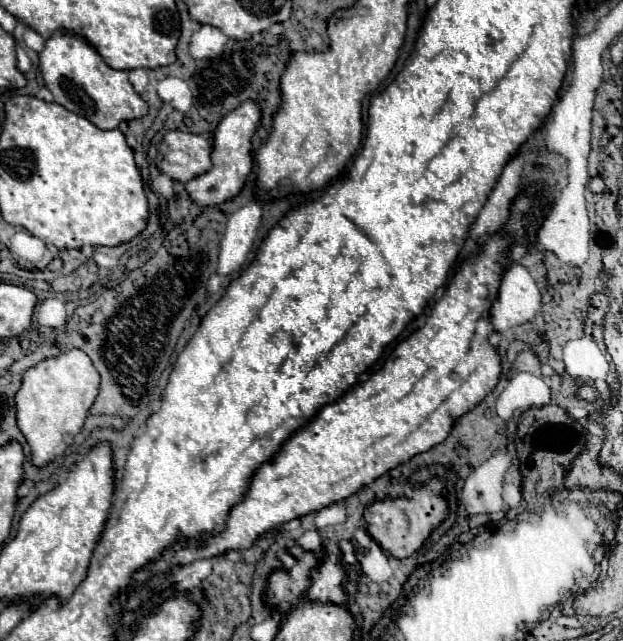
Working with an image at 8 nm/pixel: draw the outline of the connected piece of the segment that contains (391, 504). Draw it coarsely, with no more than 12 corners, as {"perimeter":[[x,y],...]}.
{"perimeter":[[439,477],[373,501],[367,535],[407,559],[447,519]]}

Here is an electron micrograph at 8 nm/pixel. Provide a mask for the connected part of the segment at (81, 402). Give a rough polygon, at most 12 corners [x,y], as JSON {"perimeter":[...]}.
{"perimeter":[[81,349],[25,371],[17,425],[33,465],[73,443],[97,397]]}

